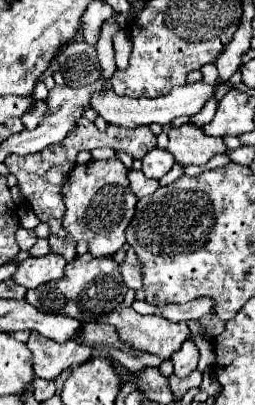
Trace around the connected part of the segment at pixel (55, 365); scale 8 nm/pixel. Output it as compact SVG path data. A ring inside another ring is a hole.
M37 331L31 333L27 347L33 353L35 377L41 377L41 379L55 379L61 371L65 371L73 365L85 363L93 353L93 349L87 345L81 345L75 341L59 345L59 343L39 335Z

